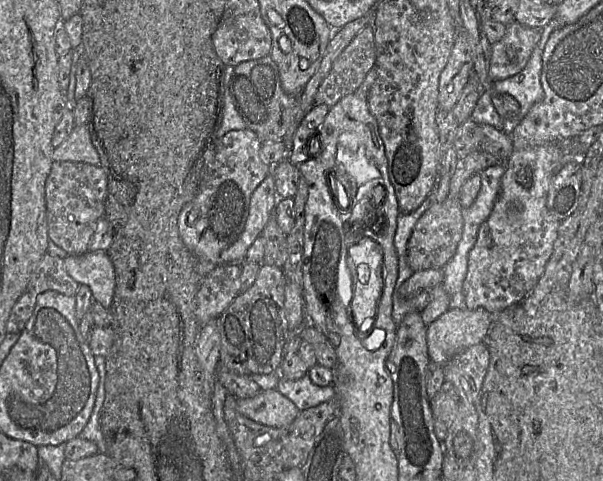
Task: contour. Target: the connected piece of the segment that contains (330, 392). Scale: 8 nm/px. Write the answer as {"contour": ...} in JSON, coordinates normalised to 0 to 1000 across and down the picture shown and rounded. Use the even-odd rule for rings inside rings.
{"contour":[[[511,778],[493,790],[464,786],[459,811],[498,854],[547,834],[559,823],[552,800],[527,802],[517,794]]]}

